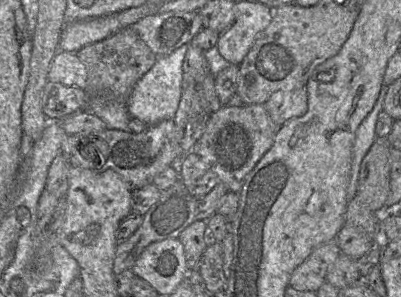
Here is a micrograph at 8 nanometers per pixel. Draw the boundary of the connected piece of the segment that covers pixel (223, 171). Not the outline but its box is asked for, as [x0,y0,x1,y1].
[178,104,279,199]

